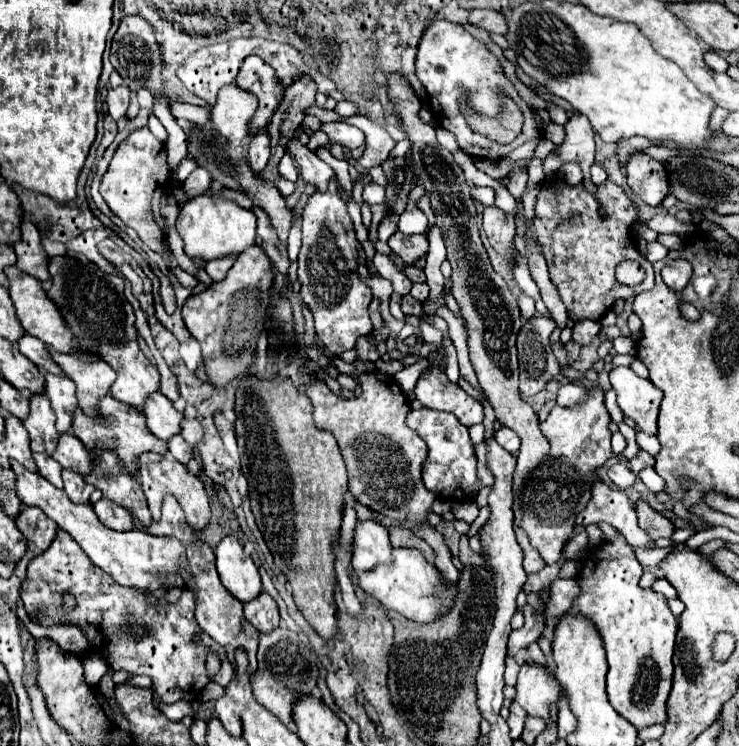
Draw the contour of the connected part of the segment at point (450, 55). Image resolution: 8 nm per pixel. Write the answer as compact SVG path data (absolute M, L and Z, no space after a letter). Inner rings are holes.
M435 20L421 36L419 50L417 50L417 60L415 60L415 74L427 90L429 104L439 108L439 114L437 114L439 124L455 134L457 144L465 154L469 154L473 158L487 158L487 160L507 158L515 150L515 146L521 146L521 144L539 136L539 128L537 128L537 122L535 122L533 108L527 106L517 96L513 84L505 78L503 66L495 58L495 54L481 40L473 38L467 30L463 30L463 26L453 24L449 20ZM463 90L467 90L467 96L471 100L471 108L475 112L491 116L491 118L497 118L503 112L501 94L513 98L513 102L521 108L521 112L525 116L525 124L523 124L521 134L511 144L497 144L491 138L471 130L469 124L463 120L463 112L459 108L459 98L463 96Z

